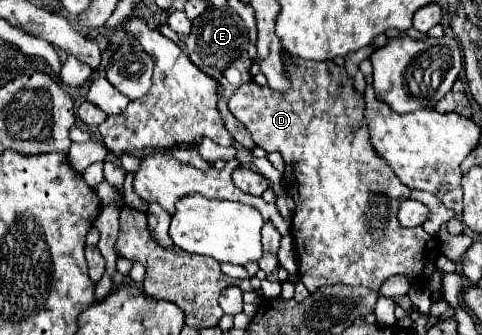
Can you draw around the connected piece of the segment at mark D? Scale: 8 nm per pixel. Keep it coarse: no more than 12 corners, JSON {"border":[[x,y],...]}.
{"border":[[293,58],[231,114],[285,160],[299,280],[435,272],[343,66]]}

